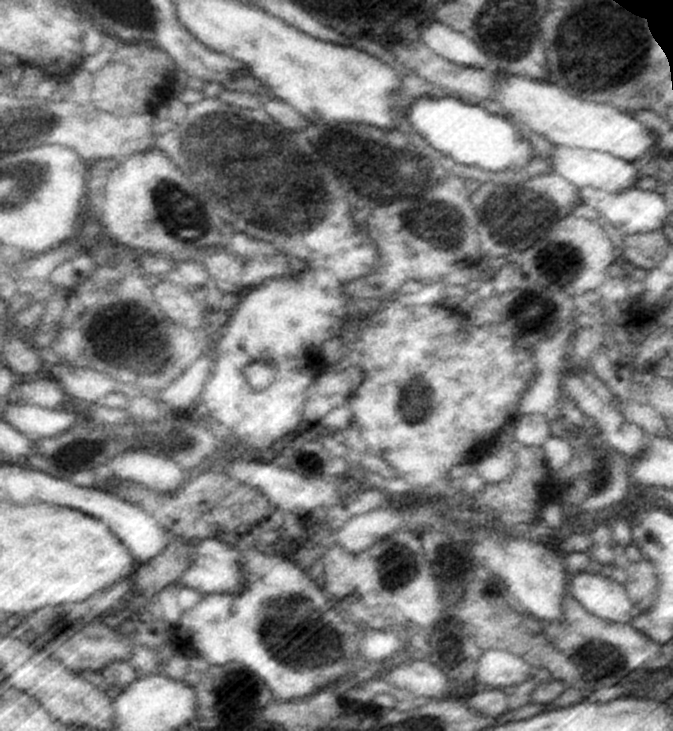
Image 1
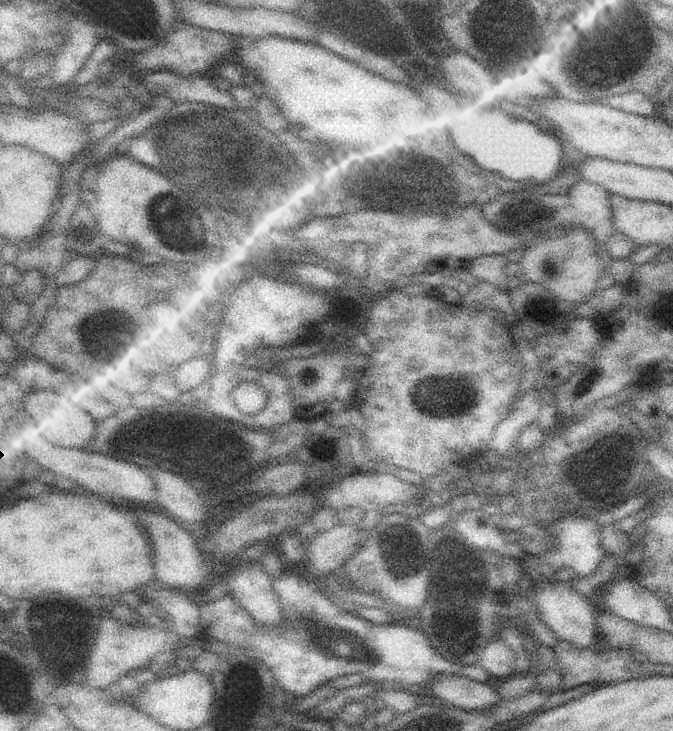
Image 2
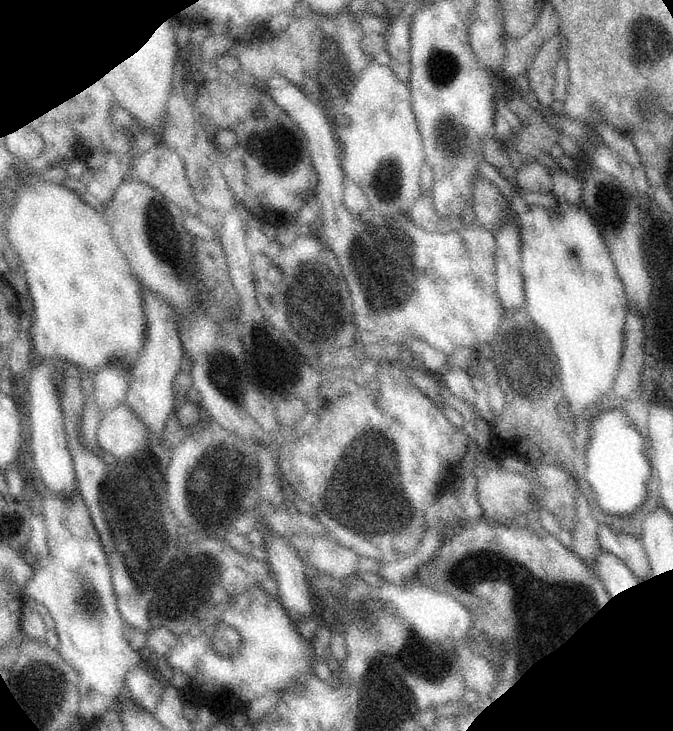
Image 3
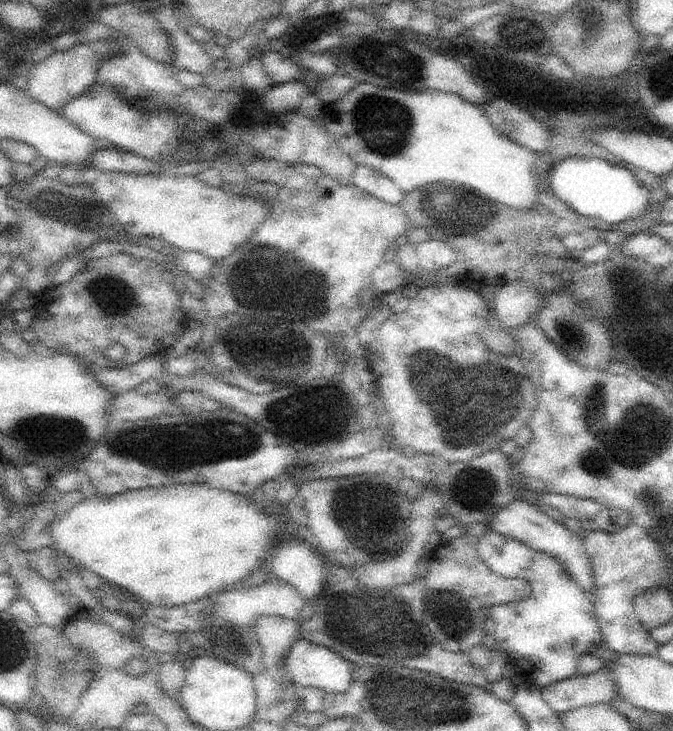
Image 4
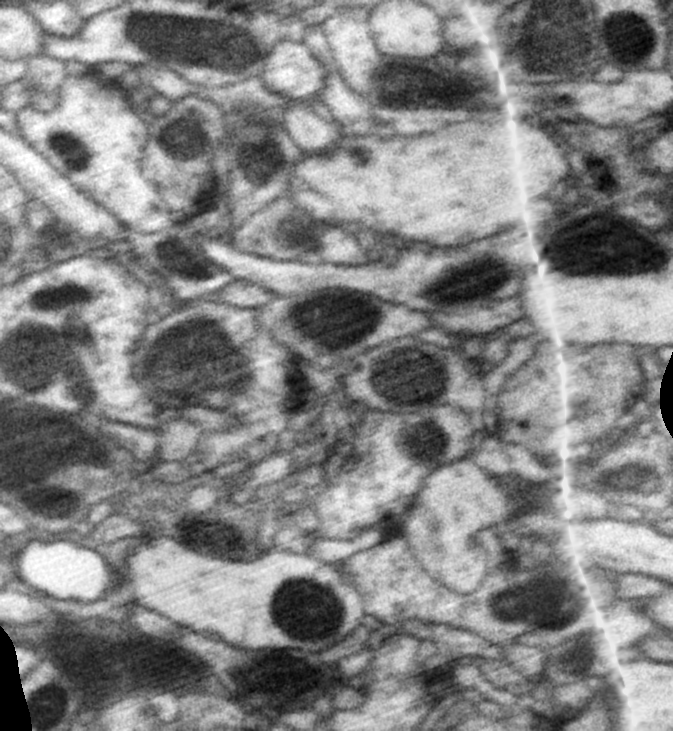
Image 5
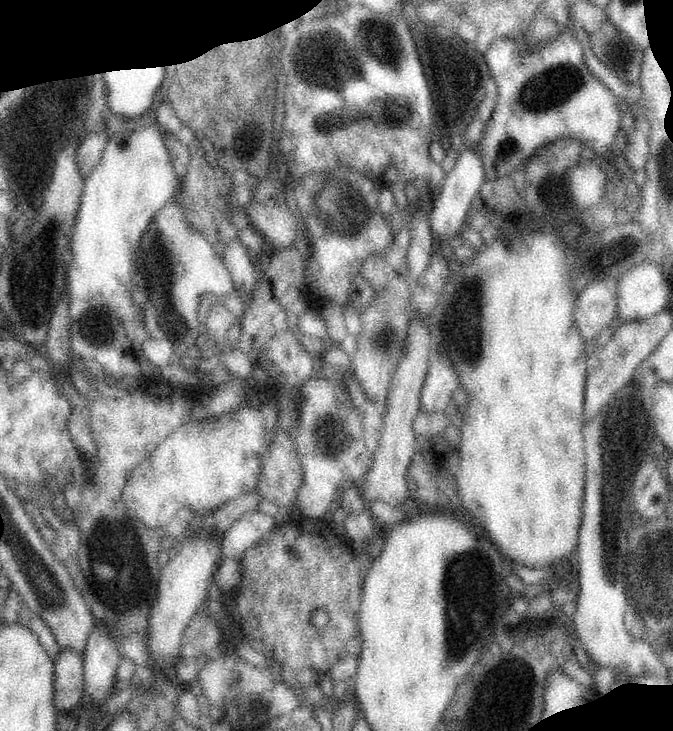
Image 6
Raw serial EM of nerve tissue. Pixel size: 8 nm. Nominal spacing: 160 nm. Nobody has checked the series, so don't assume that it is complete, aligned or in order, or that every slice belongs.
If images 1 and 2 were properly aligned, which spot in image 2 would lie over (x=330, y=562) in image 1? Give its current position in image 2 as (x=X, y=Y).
(x=335, y=558)

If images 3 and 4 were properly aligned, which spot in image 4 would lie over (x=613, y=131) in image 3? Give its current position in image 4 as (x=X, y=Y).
(x=278, y=8)

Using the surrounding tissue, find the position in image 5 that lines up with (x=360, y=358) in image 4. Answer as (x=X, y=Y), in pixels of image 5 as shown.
(x=315, y=381)

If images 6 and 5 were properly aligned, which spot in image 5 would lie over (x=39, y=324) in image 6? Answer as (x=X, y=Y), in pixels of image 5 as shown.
(x=287, y=667)

